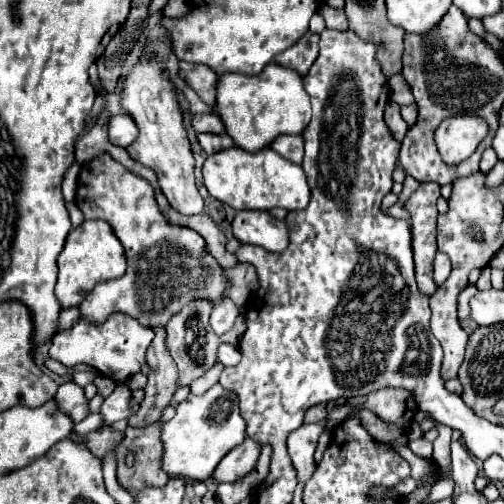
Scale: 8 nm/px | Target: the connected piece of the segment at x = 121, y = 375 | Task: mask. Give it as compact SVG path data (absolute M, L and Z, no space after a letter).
M113 313L103 325L87 325L87 321L79 321L73 329L55 333L49 355L65 367L85 363L99 369L113 381L127 381L131 375L139 373L141 365L145 363L145 351L151 345L153 335L153 329L139 325L139 321L133 317Z

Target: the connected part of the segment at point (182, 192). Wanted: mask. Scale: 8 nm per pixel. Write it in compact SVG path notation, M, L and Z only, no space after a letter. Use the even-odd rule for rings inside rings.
M139 57L139 61L133 65L131 73L125 79L121 91L121 107L133 117L139 129L137 139L127 147L129 155L157 173L159 187L175 211L183 215L201 213L203 199L195 185L195 159L189 147L187 129L183 125L183 109L177 101L175 85L163 75L163 69L157 65L157 61L149 57Z

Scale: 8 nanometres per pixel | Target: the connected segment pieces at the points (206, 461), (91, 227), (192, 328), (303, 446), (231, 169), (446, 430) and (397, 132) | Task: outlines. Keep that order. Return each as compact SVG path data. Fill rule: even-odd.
M215 385L205 395L189 395L177 405L175 417L161 423L161 469L169 477L205 481L213 475L221 457L243 443L243 439L245 425L243 417L239 417L239 401L235 401L235 393L227 393L221 385Z
M83 221L79 227L71 229L67 235L65 247L57 259L59 265L59 281L55 287L55 295L63 309L77 307L79 301L101 281L117 279L127 269L127 259L123 245L115 237L113 229L105 221Z
M195 299L181 307L179 313L175 313L167 323L167 345L171 349L171 357L177 363L179 369L179 385L189 385L193 379L201 377L207 369L211 369L217 361L217 347L219 337L209 325L209 313L213 309L213 301L209 299ZM217 341L217 343L215 343Z
M325 421L315 424L302 424L291 432L287 438L287 451L297 469L297 479L307 481L315 471L313 453L317 447L317 439L325 430Z
M231 147L227 151L213 153L205 159L203 179L207 191L227 203L233 209L263 209L283 207L287 211L305 209L309 203L309 187L303 173L303 167L283 159L273 149L261 149L257 153L243 151L241 147Z
M439 425L439 437L433 441L433 461L439 467L449 467L451 459L449 459L449 443L451 443L451 433L453 429L447 425Z
M389 103L384 112L384 120L392 135L397 139L404 139L405 131L407 131L407 123L403 121L401 113L399 113L399 105L397 103Z

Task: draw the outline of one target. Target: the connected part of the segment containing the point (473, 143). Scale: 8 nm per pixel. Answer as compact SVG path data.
M449 117L435 131L437 149L447 165L459 165L475 152L488 131L488 124L479 117Z

